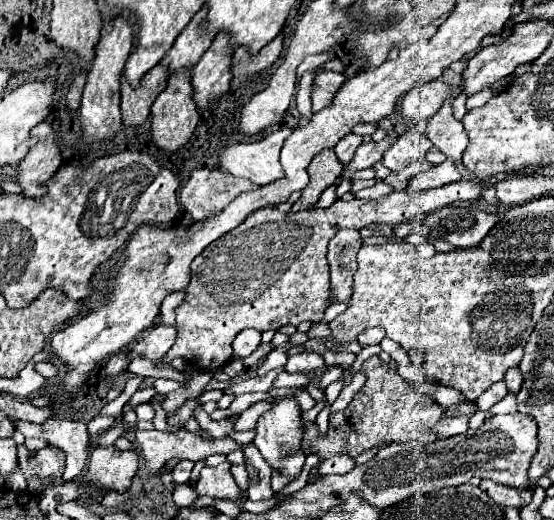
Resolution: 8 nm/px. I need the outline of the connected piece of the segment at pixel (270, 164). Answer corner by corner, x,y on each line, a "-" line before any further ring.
283,126
259,142
233,144
221,150
221,168
233,176
249,178
255,184
271,184
283,178
279,152
293,128

